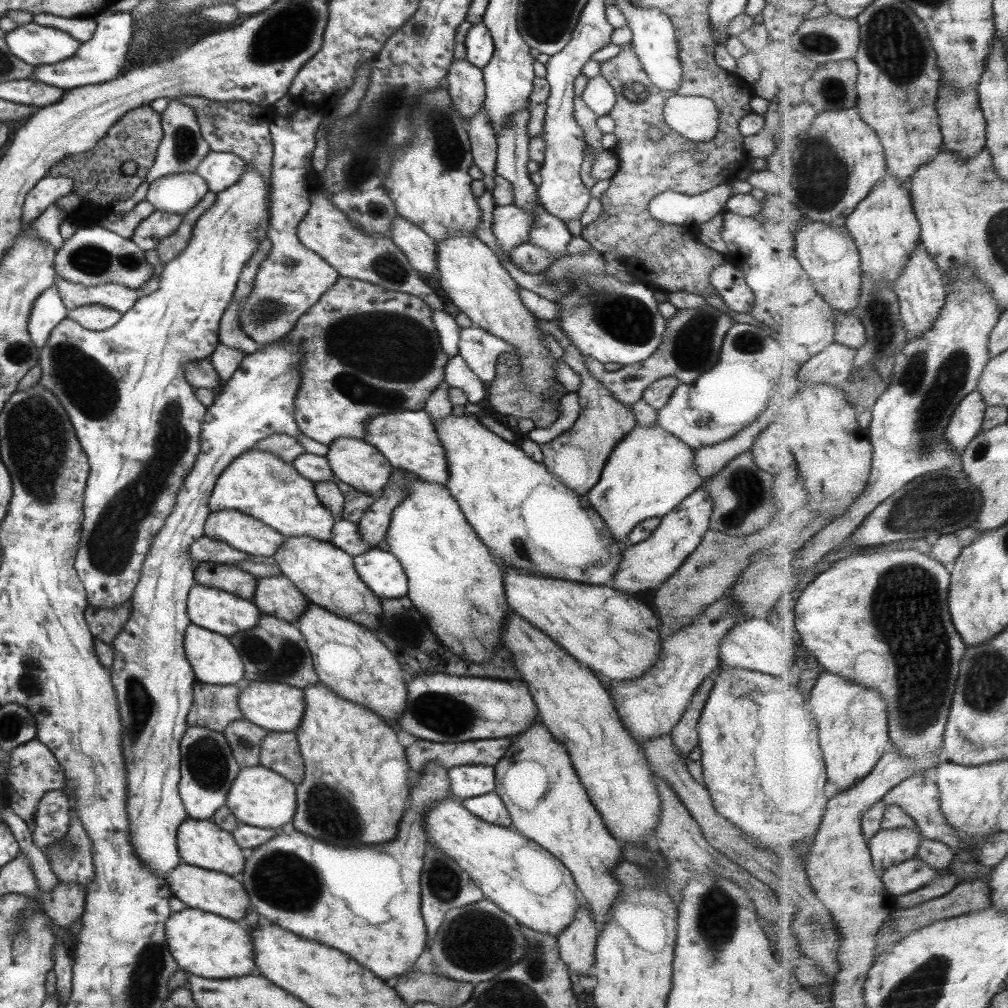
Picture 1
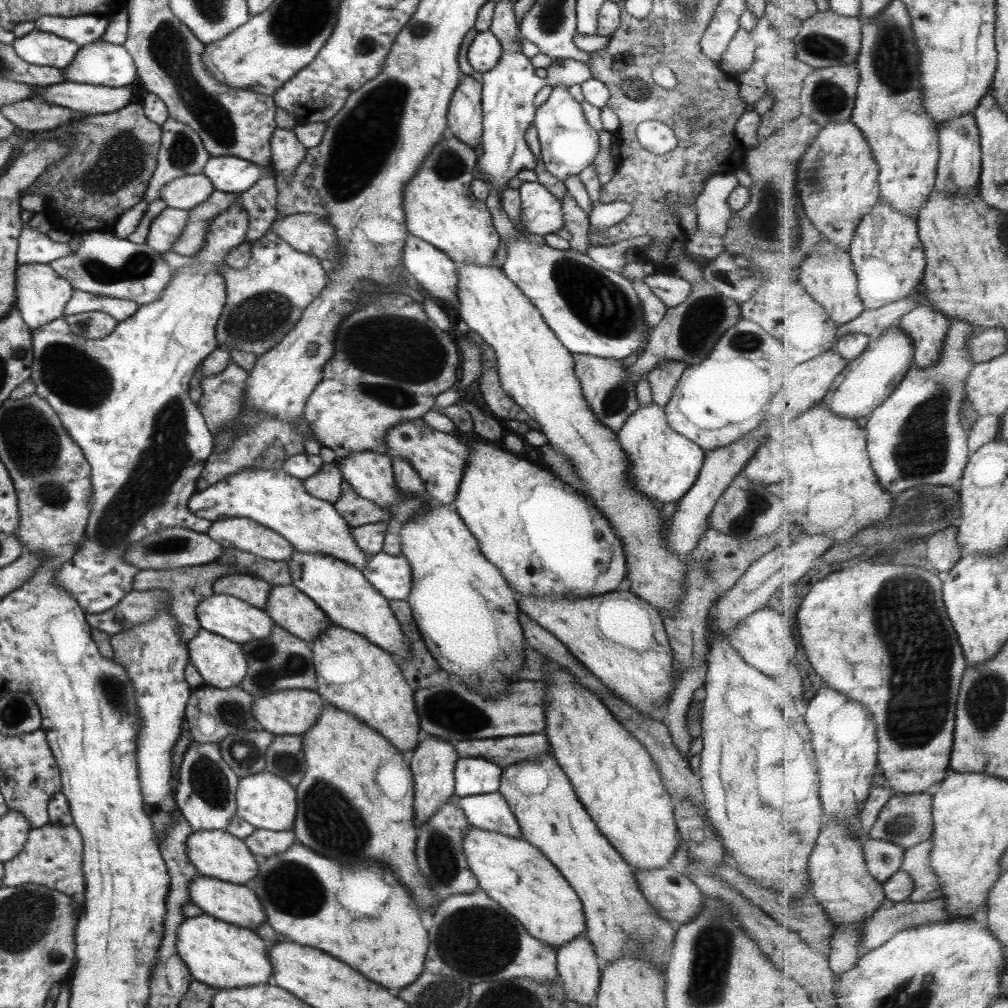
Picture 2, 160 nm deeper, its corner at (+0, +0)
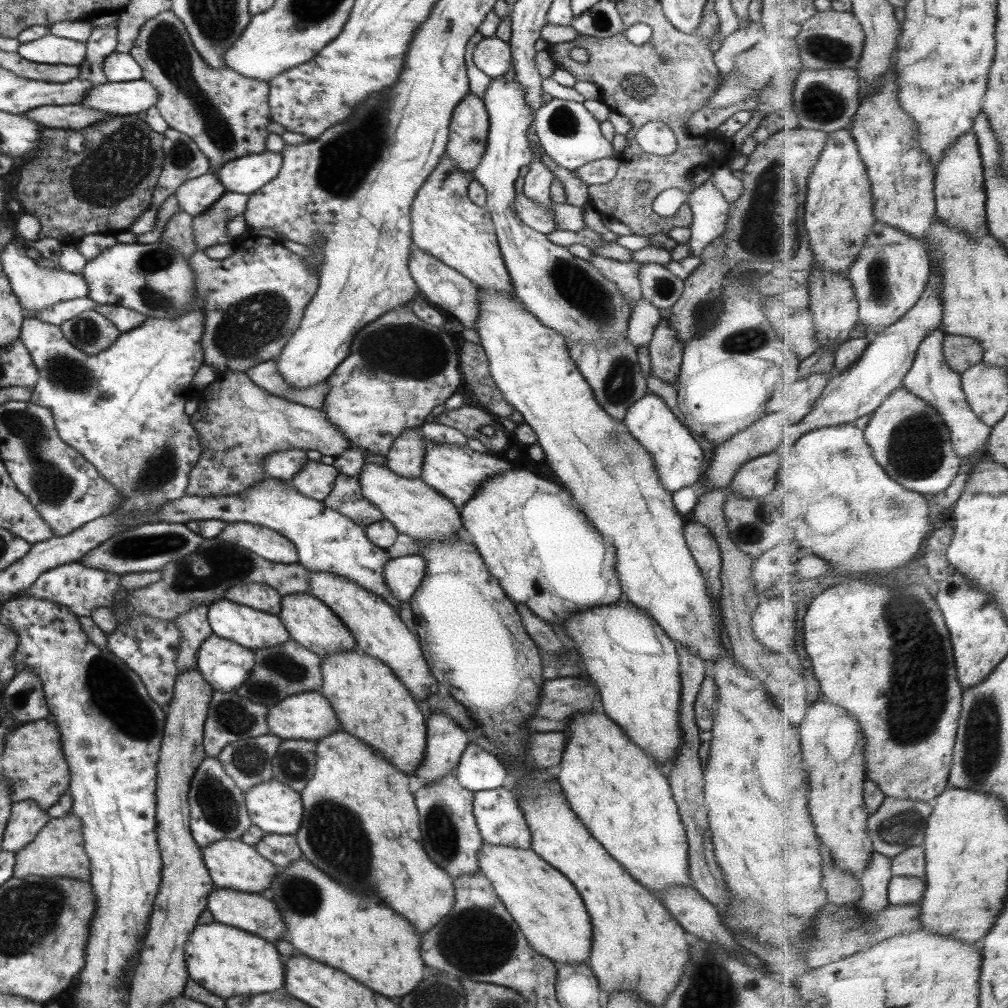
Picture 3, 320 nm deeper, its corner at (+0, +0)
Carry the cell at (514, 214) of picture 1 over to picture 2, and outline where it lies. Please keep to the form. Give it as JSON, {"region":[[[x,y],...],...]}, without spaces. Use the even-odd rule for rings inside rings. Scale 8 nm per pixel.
{"region":[[[538,181],[521,182],[517,191],[520,194],[523,233],[543,236],[565,227],[562,201],[556,199]]]}

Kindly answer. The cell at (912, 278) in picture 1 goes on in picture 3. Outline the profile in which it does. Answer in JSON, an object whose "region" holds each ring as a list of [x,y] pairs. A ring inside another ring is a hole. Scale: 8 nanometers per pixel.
{"region":[[[943,327],[934,330],[918,348],[911,370],[906,374],[902,386],[909,388],[917,396],[921,396],[933,408],[937,408],[946,425],[950,428],[955,452],[962,457],[962,468],[966,462],[982,450],[990,439],[993,428],[985,424],[978,413],[970,407],[966,392],[962,387],[962,374],[950,367],[945,353],[945,340],[947,332]]]}

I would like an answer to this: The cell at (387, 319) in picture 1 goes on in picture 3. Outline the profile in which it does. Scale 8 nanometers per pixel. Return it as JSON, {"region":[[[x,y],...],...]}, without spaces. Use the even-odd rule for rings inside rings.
{"region":[[[410,306],[393,308],[356,332],[347,358],[325,380],[328,389],[324,393],[322,411],[331,424],[340,428],[350,444],[349,450],[343,450],[341,456],[334,457],[332,467],[338,474],[357,477],[365,464],[363,455],[385,456],[402,430],[422,425],[431,408],[444,404],[451,394],[458,391],[463,382],[458,370],[457,347],[445,331],[418,319]]]}

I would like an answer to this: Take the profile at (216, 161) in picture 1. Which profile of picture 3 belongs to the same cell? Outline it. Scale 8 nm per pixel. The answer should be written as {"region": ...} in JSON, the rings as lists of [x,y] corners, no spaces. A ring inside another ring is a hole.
{"region":[[[259,152],[231,160],[212,174],[229,192],[250,195],[273,180],[281,169],[282,157],[275,152]]]}

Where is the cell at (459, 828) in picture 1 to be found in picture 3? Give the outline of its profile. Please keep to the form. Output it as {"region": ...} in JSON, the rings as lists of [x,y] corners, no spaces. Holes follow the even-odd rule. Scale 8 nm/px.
{"region":[[[482,844],[477,851],[478,870],[491,883],[492,890],[499,897],[513,922],[519,926],[527,944],[541,956],[552,960],[556,966],[586,962],[592,947],[592,926],[583,901],[576,888],[558,870],[541,860],[531,849],[511,848]]]}

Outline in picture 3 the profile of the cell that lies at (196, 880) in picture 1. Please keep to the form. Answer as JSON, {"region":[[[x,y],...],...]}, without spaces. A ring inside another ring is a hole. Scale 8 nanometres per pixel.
{"region":[[[220,888],[211,891],[206,903],[206,909],[212,914],[214,922],[243,929],[245,932],[257,935],[272,944],[276,944],[278,940],[283,938],[285,939],[284,920],[276,909],[276,904],[263,898],[259,893],[239,892]]]}

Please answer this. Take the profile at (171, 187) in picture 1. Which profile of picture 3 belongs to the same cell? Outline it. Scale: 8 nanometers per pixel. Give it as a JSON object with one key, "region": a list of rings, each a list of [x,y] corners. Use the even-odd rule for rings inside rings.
{"region":[[[205,173],[173,188],[179,208],[189,216],[205,212],[225,191],[216,175]]]}

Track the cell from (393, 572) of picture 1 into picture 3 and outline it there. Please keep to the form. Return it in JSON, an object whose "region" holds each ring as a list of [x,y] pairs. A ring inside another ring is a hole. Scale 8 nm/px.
{"region":[[[417,555],[390,558],[383,565],[383,581],[398,601],[406,602],[412,597],[425,573],[425,560]]]}

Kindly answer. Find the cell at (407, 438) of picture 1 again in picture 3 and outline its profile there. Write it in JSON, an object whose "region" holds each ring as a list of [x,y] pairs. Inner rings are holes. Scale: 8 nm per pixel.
{"region":[[[424,437],[422,441],[424,442],[424,461],[419,478],[458,508],[465,505],[471,496],[475,496],[476,489],[480,488],[484,480],[514,466],[514,463],[508,460],[503,461],[492,457],[490,453],[478,453],[469,449],[467,445],[437,445]]]}

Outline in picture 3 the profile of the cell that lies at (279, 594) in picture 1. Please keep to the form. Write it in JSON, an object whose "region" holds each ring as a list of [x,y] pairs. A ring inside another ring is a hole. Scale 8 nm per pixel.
{"region":[[[293,593],[282,596],[280,611],[277,618],[287,630],[288,636],[299,646],[315,653],[320,659],[340,650],[356,649],[353,636],[347,632],[344,624],[335,613],[313,595],[307,593]]]}

